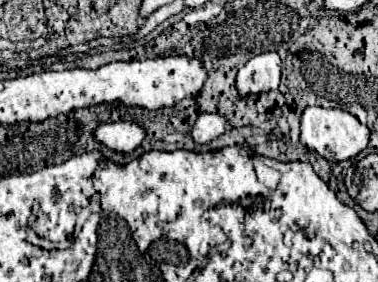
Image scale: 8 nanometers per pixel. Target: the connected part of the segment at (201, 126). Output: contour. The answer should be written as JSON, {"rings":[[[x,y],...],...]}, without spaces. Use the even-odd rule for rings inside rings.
{"rings":[[[200,114],[196,124],[192,126],[192,138],[198,144],[208,144],[222,132],[226,132],[226,118],[222,118],[220,114]]]}

